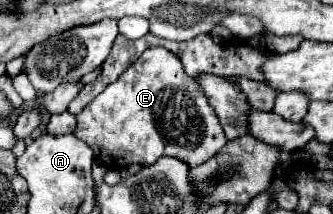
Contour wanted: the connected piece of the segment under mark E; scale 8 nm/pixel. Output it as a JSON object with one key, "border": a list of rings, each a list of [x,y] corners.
{"border":[[[166,48],[144,50],[144,54],[116,82],[106,86],[106,90],[100,92],[76,116],[76,120],[78,124],[74,134],[94,150],[94,158],[108,166],[120,168],[130,164],[152,166],[162,156],[178,158],[194,168],[218,154],[218,150],[228,142],[214,108],[210,108],[210,102],[206,102],[206,94],[202,94],[198,82],[182,70],[182,62],[178,62],[176,54],[170,54]]]}

